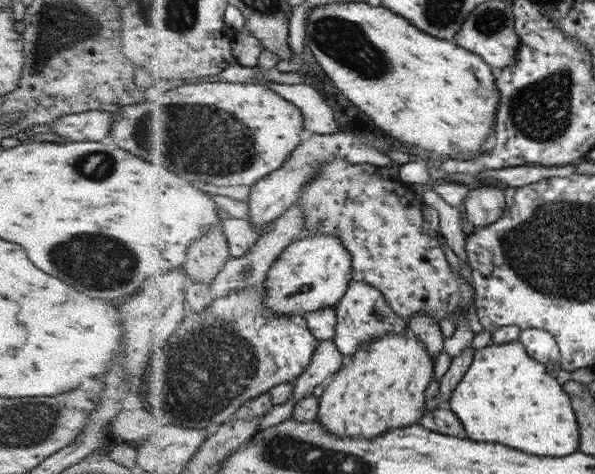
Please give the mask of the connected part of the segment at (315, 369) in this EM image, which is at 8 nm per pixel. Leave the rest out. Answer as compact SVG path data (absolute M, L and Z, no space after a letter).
M335 339L321 341L321 346L313 358L313 364L296 380L295 393L291 399L300 403L313 395L317 386L329 383L340 372L343 355Z

